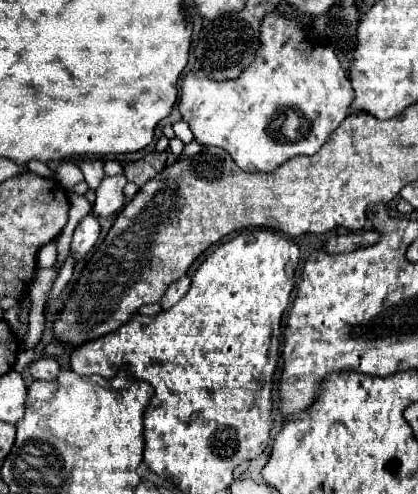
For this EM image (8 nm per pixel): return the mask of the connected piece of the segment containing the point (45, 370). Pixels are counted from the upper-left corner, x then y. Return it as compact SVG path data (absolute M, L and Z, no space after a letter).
M40 359L30 365L30 373L36 381L54 381L62 373L62 367L56 359Z

